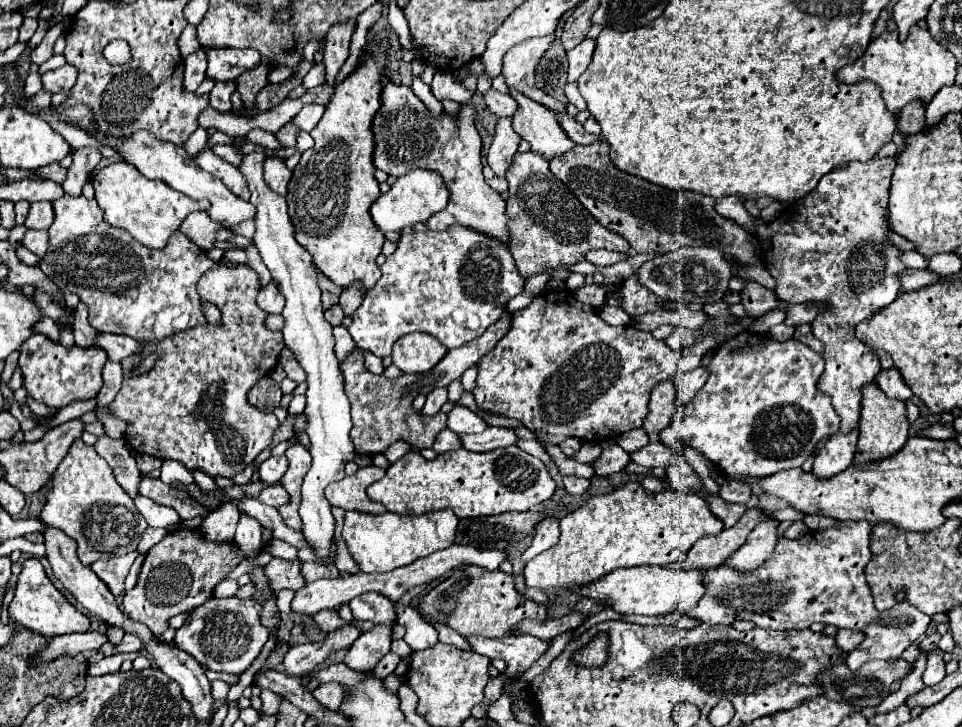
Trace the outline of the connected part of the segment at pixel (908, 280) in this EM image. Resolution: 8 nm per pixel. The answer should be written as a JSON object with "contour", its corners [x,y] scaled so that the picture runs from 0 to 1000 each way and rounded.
{"contour":[[[941,370],[935,376],[935,387],[937,387],[937,398],[939,400],[951,400],[951,398],[957,398],[957,395],[964,395],[968,389],[972,389],[976,384],[976,378],[959,370]]]}

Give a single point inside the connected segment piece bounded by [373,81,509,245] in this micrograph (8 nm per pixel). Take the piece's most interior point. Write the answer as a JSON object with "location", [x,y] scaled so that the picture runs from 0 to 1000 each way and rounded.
{"location":[423,188]}

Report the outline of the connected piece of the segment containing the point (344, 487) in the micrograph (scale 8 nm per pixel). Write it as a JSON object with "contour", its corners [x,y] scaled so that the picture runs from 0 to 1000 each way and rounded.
{"contour":[[[384,640],[375,642],[369,653],[359,656],[352,664],[344,664],[338,673],[338,684],[347,697],[354,697],[359,703],[373,703],[373,706],[384,706],[384,708],[396,708],[402,703],[396,692],[388,692],[379,673],[396,659],[400,653],[398,645]]]}

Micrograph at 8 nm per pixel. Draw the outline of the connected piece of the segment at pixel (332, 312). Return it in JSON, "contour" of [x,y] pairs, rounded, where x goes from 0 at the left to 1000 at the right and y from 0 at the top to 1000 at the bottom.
{"contour":[[[352,418],[344,422],[344,425],[341,425],[340,428],[337,429],[337,435],[344,447],[350,448],[354,447],[356,440],[358,437],[358,429]]]}

